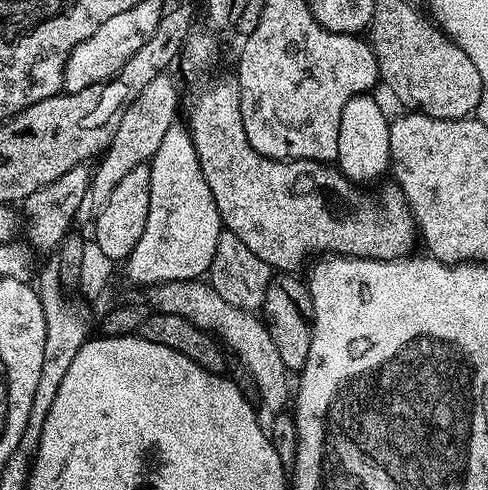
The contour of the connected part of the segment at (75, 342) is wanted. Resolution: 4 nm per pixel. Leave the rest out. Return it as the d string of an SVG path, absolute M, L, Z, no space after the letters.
M55 258L47 259L48 262L39 267L36 276L36 289L42 302L43 318L46 321L46 339L42 352L42 367L38 374L37 389L34 390L30 404L30 415L27 422L32 424L45 424L46 414L53 405L54 397L58 394L58 387L61 386L63 378L66 378L66 371L74 362L78 350L89 339L88 324L90 322L90 307L83 299L74 300L61 284L59 263Z

